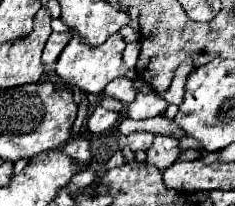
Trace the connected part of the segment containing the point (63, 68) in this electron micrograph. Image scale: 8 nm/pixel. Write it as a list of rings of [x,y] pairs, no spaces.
[[[72,31],[72,39],[68,41],[68,45],[64,47],[64,51],[60,53],[60,57],[56,61],[56,73],[68,85],[74,85],[74,87],[78,87],[82,91],[88,91],[88,93],[102,93],[104,87],[112,79],[128,77],[128,67],[122,61],[124,47],[126,47],[126,41],[118,33],[110,35],[102,45],[90,47],[90,45],[82,43],[80,35],[74,35],[74,31]]]

